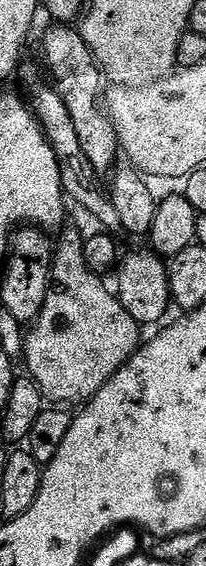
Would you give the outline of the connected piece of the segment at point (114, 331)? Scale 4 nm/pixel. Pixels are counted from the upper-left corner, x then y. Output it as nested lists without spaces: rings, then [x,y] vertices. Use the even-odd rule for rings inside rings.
[[[69,231],[62,237],[61,243],[59,239],[53,256],[53,282],[49,284],[49,292],[39,317],[28,328],[25,336],[25,352],[23,356],[23,363],[29,366],[29,371],[27,371],[28,378],[34,379],[39,385],[39,389],[44,393],[46,400],[52,401],[54,404],[69,405],[65,403],[77,403],[76,405],[84,405],[88,403],[95,393],[99,393],[99,389],[103,389],[106,381],[137,352],[138,347],[143,342],[143,336],[141,336],[141,331],[143,331],[142,324],[137,323],[135,317],[131,317],[131,313],[127,313],[127,309],[123,309],[123,305],[118,301],[116,294],[110,288],[109,291],[105,288],[105,282],[106,280],[102,276],[97,275],[87,265],[83,235],[80,235],[77,231]]]

